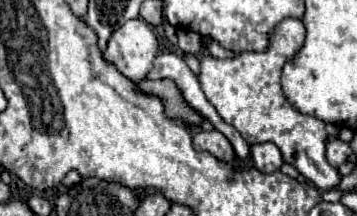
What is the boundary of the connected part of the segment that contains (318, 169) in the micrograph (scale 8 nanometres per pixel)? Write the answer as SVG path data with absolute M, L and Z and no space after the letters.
M286 18L274 32L268 52L242 52L234 60L216 60L204 56L200 62L200 84L208 102L218 110L224 122L234 126L242 138L252 146L272 142L280 148L284 162L292 164L306 180L320 190L332 190L340 182L340 174L324 158L326 126L322 120L298 112L282 94L280 76L286 60L292 60L302 48L306 28L302 20Z

